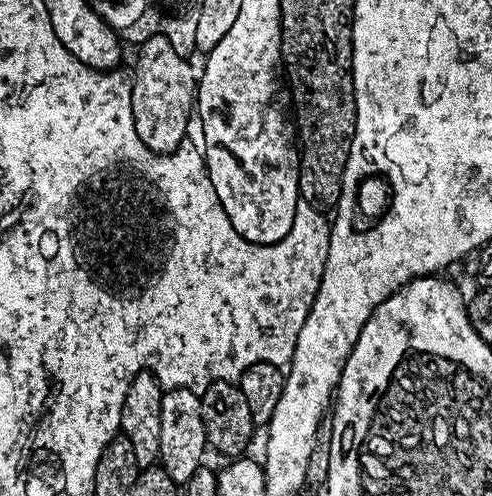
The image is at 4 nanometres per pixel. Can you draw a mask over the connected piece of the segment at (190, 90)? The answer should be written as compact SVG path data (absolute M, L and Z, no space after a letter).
M170 51L143 53L135 61L131 106L137 135L149 151L171 155L184 144L187 120L192 120L197 105L197 69L188 58Z

